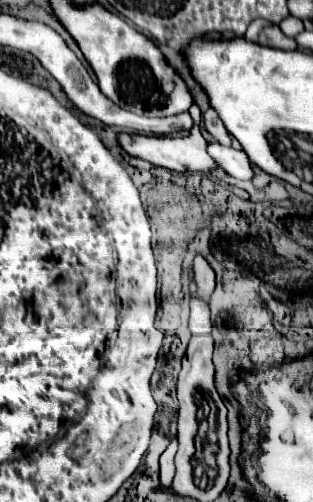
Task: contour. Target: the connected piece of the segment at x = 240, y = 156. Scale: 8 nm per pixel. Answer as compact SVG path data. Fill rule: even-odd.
M218 141L208 143L206 147L210 151L210 157L214 157L214 161L218 161L218 165L232 177L242 179L242 181L250 181L254 177L252 169L250 169L250 159L242 149L232 149L232 147L224 147Z

